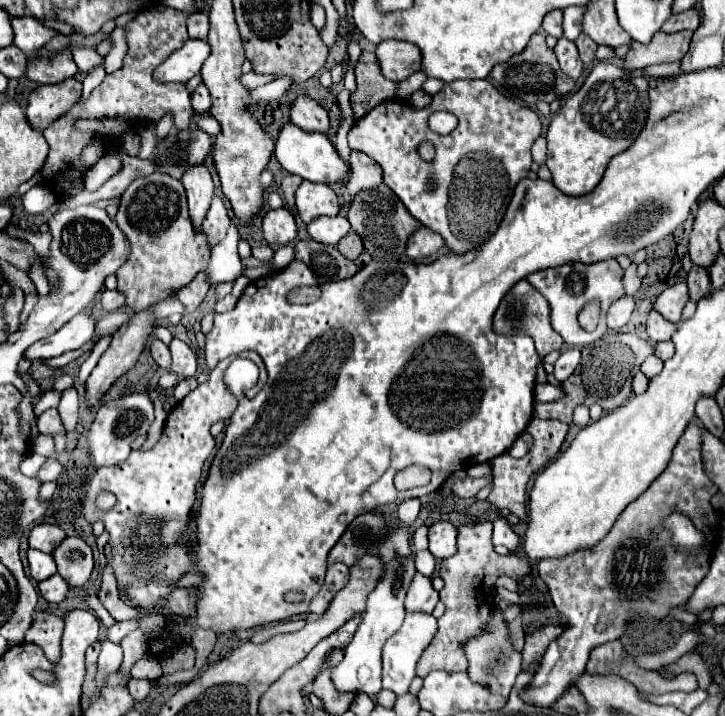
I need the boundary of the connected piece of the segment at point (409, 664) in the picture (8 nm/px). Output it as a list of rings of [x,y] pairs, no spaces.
[[[408,612],[404,618],[402,628],[388,638],[388,642],[384,644],[384,652],[382,652],[382,686],[386,690],[392,690],[394,694],[406,694],[408,686],[412,682],[412,678],[416,676],[416,662],[418,656],[424,652],[424,648],[430,644],[430,640],[436,634],[436,618],[432,614],[424,614],[424,612]]]

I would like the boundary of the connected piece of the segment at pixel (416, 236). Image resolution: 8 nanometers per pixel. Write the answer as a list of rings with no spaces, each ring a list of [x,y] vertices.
[[[420,228],[418,232],[414,232],[408,240],[408,248],[406,248],[406,256],[410,260],[422,260],[422,258],[430,258],[434,256],[440,248],[444,246],[444,240],[440,234],[430,232],[428,228]]]

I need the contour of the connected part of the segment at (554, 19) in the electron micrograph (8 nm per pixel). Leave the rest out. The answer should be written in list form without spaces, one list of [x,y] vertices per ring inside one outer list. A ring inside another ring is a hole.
[[[552,10],[544,16],[544,22],[542,22],[542,28],[546,34],[554,36],[554,38],[560,38],[562,36],[562,10]]]

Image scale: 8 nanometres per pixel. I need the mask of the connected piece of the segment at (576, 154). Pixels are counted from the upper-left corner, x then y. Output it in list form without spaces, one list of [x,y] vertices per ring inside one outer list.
[[[596,62],[586,82],[576,90],[572,96],[568,96],[560,108],[558,114],[552,116],[552,122],[546,132],[548,140],[548,160],[546,166],[552,172],[552,182],[556,188],[560,188],[568,196],[582,196],[596,188],[596,184],[602,180],[602,174],[608,166],[608,162],[630,148],[630,144],[636,140],[636,136],[644,128],[644,120],[648,118],[648,88],[650,80],[640,70],[628,70],[614,62]]]

